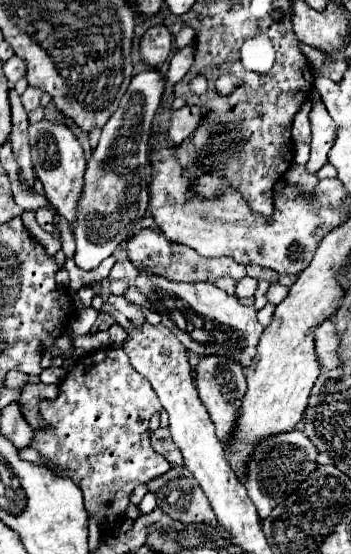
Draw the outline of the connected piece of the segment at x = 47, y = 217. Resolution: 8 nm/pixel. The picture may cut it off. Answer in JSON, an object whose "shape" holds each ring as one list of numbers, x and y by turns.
{"shape":[[41,208,41,210,35,212,35,218,37,218,39,226,41,226,45,232,53,232,53,230,55,230,53,216,55,216,55,212,53,212,51,208]]}

